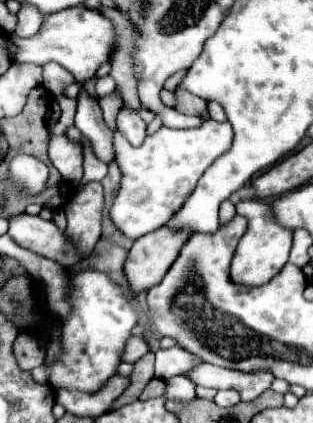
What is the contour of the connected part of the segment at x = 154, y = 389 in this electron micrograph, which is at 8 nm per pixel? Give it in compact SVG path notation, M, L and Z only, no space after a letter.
M153 378L147 388L143 390L143 394L139 396L139 400L149 400L149 398L157 398L157 396L163 396L165 394L165 380L159 380L159 378Z

